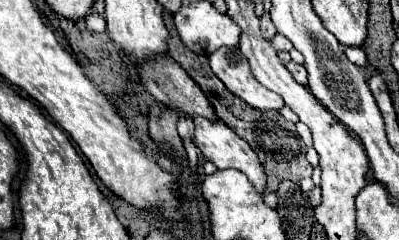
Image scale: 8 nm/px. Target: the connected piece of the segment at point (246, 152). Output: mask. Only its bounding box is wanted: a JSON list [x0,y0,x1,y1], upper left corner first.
[194,116,266,192]

